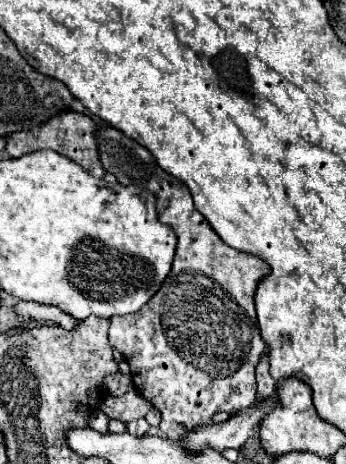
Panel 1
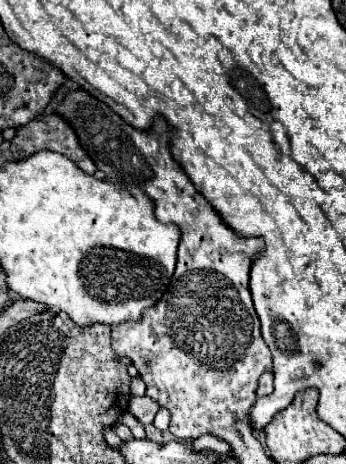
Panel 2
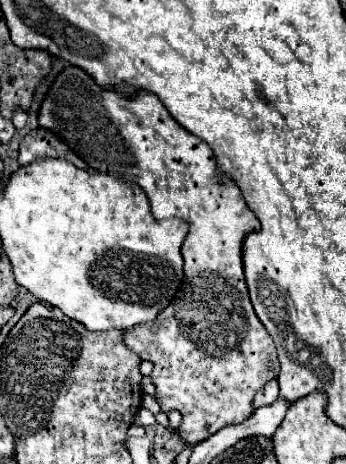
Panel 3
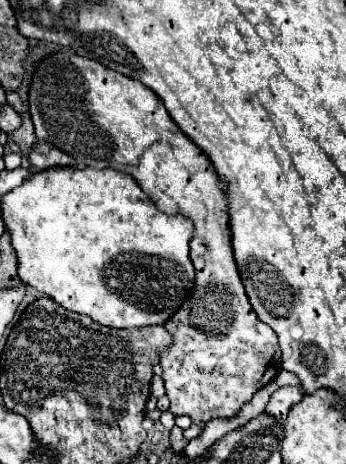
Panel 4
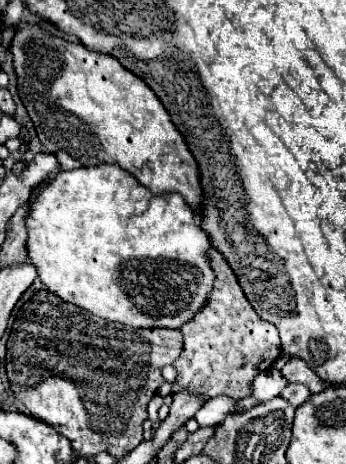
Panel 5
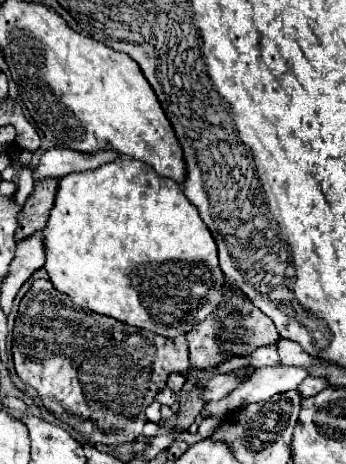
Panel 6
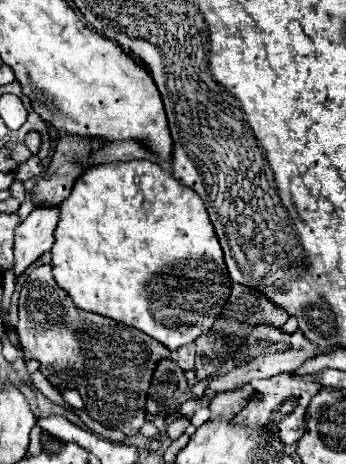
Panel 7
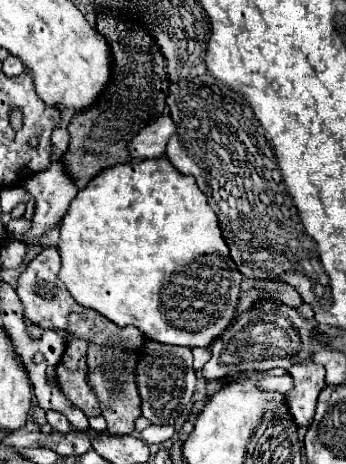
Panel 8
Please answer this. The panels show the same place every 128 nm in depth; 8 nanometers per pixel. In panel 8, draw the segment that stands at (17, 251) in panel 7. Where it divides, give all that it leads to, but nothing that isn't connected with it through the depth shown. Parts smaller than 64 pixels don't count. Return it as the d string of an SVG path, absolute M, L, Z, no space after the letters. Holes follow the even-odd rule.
M60 160L52 162L48 170L32 174L20 184L34 196L34 216L30 230L20 238L26 246L38 246L42 234L52 230L66 214L68 204L78 194L78 188L64 176L64 168L60 168Z

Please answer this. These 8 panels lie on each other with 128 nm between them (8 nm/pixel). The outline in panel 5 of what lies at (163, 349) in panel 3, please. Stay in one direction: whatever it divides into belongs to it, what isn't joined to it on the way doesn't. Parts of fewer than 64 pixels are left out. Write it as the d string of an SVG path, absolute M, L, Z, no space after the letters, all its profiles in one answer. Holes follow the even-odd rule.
M36 26L16 28L12 40L14 70L18 76L18 94L34 122L36 136L44 144L44 152L64 150L82 164L118 164L130 172L142 186L152 194L172 194L178 192L198 214L204 202L204 192L200 188L200 170L188 150L182 134L172 124L166 108L160 104L158 96L132 72L128 72L118 60L110 56L88 52L82 44L70 44L52 34L44 34ZM210 246L208 258L212 270L216 272L214 288L200 312L196 312L188 324L180 326L184 350L174 362L178 376L174 380L176 390L172 390L172 394L190 392L200 396L204 402L216 396L242 400L252 394L250 386L254 378L260 372L270 372L274 368L274 362L282 354L280 338L276 326L264 322L254 312L236 280L236 274L214 246Z

